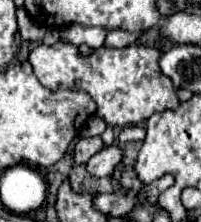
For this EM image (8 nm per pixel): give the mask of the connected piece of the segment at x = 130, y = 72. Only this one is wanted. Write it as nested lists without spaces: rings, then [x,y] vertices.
[[[56,42],[52,46],[38,44],[30,52],[30,64],[34,68],[40,84],[52,92],[58,90],[84,90],[98,106],[98,116],[110,126],[136,126],[148,120],[154,112],[166,108],[176,108],[180,102],[174,92],[172,80],[160,70],[158,62],[162,58],[160,46],[148,44],[128,44],[124,48],[102,46],[92,50],[92,54],[80,54],[78,46],[70,42]]]

